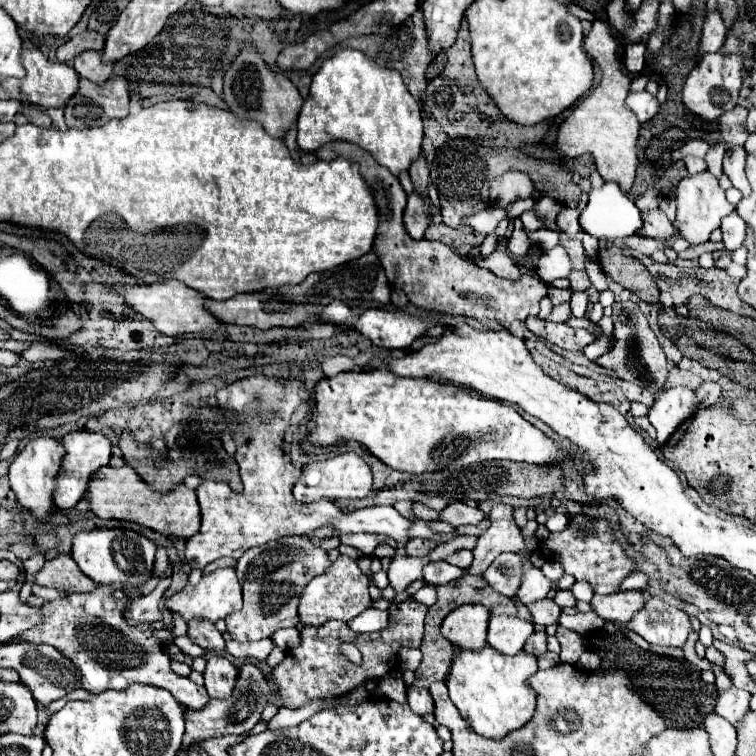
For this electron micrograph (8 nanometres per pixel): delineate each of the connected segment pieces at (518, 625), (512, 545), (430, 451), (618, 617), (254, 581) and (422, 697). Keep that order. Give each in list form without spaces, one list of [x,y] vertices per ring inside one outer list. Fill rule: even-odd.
[[[493,616],[489,620],[487,644],[501,654],[517,654],[523,650],[531,634],[533,634],[531,622],[511,616]]]
[[[497,504],[489,514],[491,526],[489,530],[477,538],[477,544],[473,548],[473,564],[469,568],[469,574],[483,576],[483,572],[491,566],[491,562],[501,552],[525,552],[525,542],[521,538],[519,528],[513,522],[513,508],[505,504]]]
[[[389,370],[373,372],[341,372],[333,378],[321,378],[315,384],[315,408],[311,412],[315,428],[309,432],[307,442],[313,446],[333,446],[355,440],[371,450],[383,464],[409,474],[435,472],[443,468],[461,468],[485,460],[515,460],[529,464],[555,464],[565,458],[559,446],[549,440],[539,428],[529,424],[513,406],[497,400],[483,398],[475,390],[439,384],[429,378],[403,378]]]
[[[627,590],[627,592],[613,592],[607,596],[595,594],[589,604],[593,612],[597,612],[603,620],[615,620],[627,624],[631,616],[643,608],[645,600],[639,590]]]
[[[307,536],[301,538],[281,538],[265,546],[247,550],[235,564],[239,582],[243,582],[243,608],[225,618],[227,632],[237,642],[269,638],[279,628],[291,628],[299,622],[297,606],[303,588],[319,574],[329,570],[329,552],[313,546]]]
[[[413,688],[413,690],[409,690],[407,704],[419,716],[425,716],[425,714],[433,712],[433,698],[431,698],[429,690],[425,690],[425,688]]]

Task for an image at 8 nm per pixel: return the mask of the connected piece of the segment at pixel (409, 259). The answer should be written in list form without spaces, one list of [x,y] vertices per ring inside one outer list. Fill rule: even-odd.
[[[331,142],[317,150],[317,156],[319,160],[335,160],[343,156],[361,166],[361,176],[365,178],[375,198],[379,216],[373,252],[381,258],[381,266],[391,286],[401,288],[411,304],[429,312],[469,316],[479,320],[487,328],[509,328],[513,320],[525,322],[529,316],[539,314],[539,300],[547,294],[547,284],[543,284],[539,278],[523,274],[519,282],[503,280],[485,268],[461,260],[443,242],[429,242],[425,238],[413,240],[403,226],[401,206],[407,204],[407,194],[403,192],[399,180],[393,174],[389,174],[389,170],[379,166],[369,152],[349,142]]]

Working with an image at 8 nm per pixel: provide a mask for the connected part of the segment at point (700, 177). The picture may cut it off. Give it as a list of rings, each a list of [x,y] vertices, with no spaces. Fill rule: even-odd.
[[[701,172],[697,176],[689,176],[679,182],[677,186],[677,218],[675,228],[681,238],[685,238],[689,244],[701,244],[709,240],[709,234],[719,228],[721,218],[731,214],[735,206],[731,206],[725,198],[725,192],[719,188],[719,180],[709,174]]]

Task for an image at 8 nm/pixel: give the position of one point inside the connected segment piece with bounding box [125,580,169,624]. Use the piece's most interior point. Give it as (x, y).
(146, 609)

